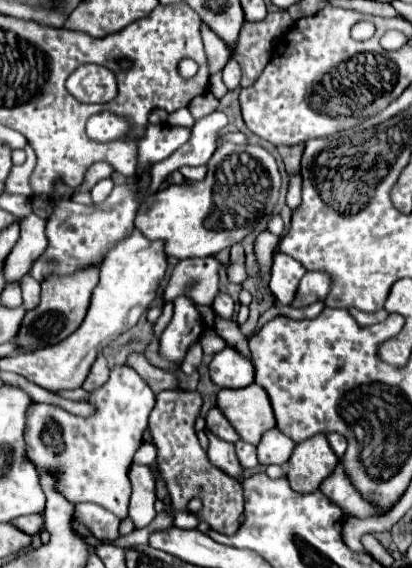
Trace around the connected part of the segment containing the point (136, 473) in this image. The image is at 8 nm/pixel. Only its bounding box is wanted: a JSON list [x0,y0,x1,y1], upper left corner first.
[128,465,156,529]

